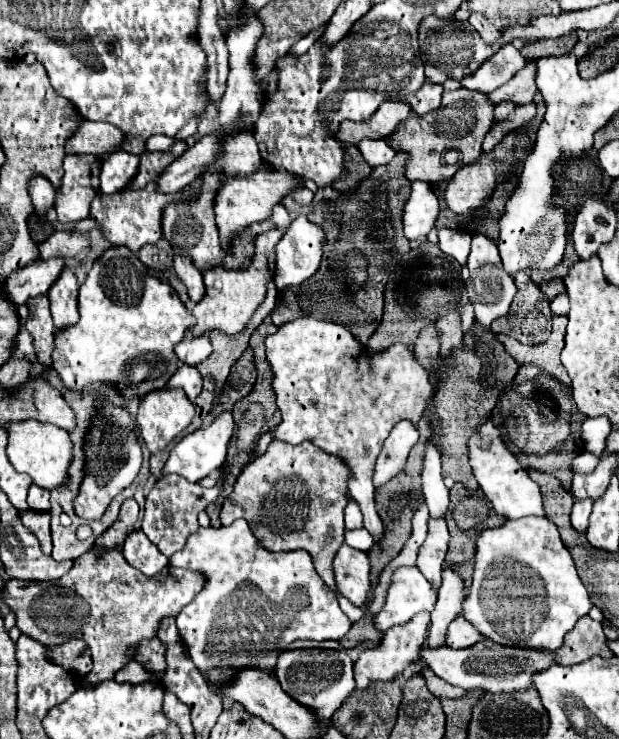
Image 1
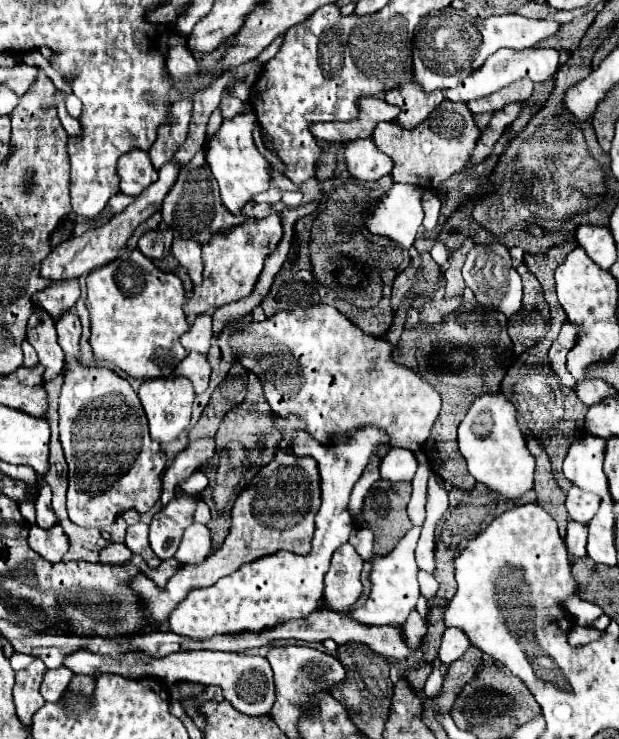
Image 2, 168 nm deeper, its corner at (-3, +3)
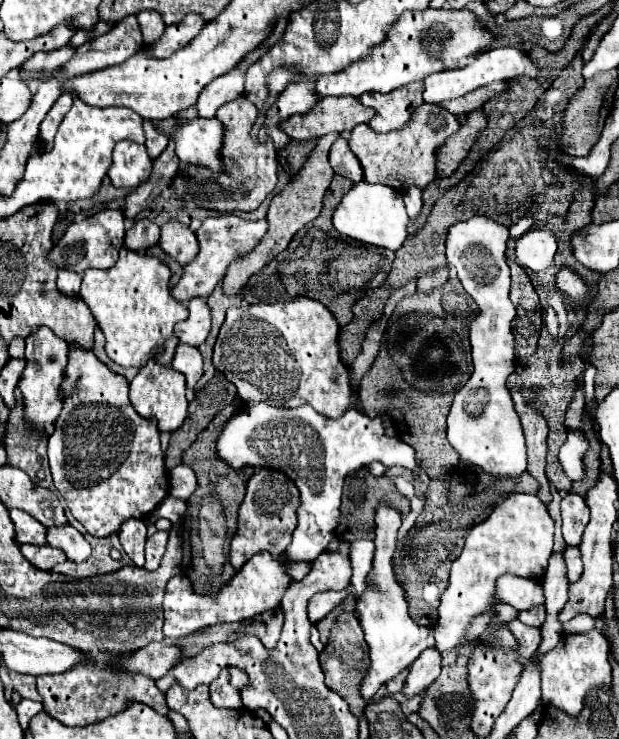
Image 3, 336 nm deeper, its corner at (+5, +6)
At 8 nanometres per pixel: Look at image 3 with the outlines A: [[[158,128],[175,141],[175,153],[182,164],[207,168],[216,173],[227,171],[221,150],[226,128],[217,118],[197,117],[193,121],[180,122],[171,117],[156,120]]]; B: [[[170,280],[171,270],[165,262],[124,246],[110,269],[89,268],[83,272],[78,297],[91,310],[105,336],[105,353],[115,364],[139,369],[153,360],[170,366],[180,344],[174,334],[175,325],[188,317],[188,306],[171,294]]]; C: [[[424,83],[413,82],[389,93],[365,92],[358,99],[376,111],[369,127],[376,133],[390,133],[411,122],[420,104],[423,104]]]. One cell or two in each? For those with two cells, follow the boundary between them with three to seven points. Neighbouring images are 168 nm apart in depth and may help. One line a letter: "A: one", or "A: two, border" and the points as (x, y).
A: one
B: one
C: one

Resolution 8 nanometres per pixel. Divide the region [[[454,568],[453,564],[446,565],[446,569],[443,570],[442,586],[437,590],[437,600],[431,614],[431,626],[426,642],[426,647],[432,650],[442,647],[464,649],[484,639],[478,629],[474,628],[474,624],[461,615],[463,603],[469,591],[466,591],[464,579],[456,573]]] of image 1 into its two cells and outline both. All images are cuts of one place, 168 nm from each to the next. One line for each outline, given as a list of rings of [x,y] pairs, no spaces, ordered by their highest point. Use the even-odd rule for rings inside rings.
[[[453,564],[443,570],[442,586],[437,590],[437,600],[431,614],[431,626],[426,647],[432,650],[447,647],[448,626],[463,610],[463,603],[469,591],[466,591],[464,579],[456,573]]]
[[[458,614],[448,626],[446,645],[454,649],[464,649],[483,641],[483,639],[484,637],[478,632],[478,629],[474,628],[474,624],[464,618],[464,615]]]

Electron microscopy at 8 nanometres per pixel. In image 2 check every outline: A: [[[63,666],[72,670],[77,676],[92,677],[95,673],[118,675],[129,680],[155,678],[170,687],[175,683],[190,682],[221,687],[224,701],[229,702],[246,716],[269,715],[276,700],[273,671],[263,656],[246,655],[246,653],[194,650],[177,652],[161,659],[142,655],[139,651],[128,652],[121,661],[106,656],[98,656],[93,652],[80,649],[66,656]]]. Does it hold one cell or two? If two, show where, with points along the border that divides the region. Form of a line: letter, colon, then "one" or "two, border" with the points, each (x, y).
A: one

